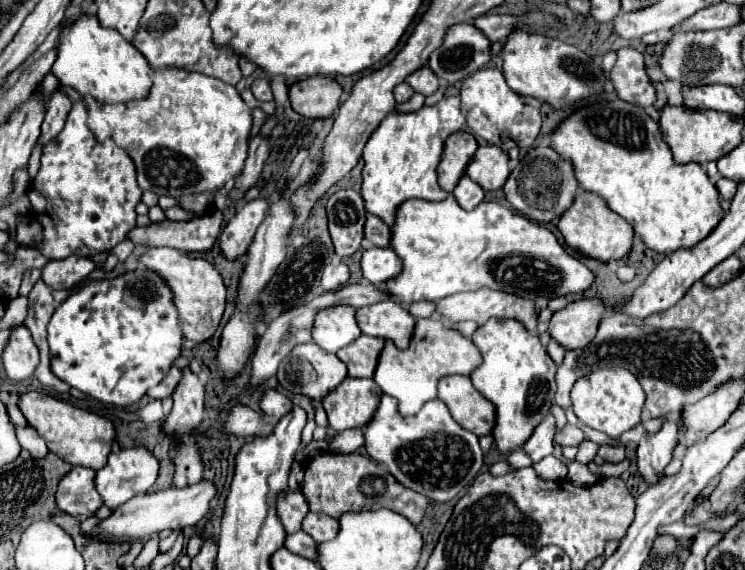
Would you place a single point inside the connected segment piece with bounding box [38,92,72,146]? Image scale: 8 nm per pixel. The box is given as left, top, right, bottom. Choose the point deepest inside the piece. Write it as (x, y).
(59, 107)

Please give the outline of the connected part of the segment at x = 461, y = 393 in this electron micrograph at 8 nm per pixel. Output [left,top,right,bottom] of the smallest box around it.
[438,376,494,436]

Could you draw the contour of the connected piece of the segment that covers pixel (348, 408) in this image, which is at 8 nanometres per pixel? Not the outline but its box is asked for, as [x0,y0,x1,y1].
[322,378,380,432]

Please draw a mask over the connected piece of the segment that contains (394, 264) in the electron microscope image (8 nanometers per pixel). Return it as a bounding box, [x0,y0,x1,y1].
[360,248,400,284]

